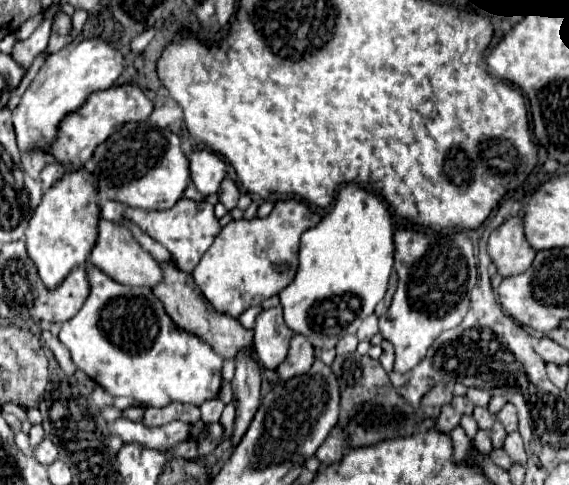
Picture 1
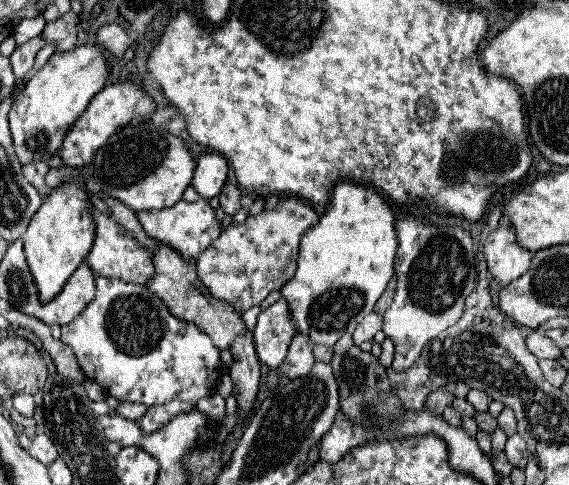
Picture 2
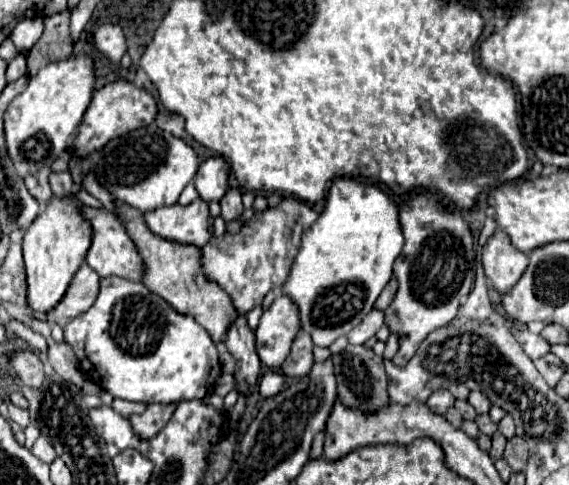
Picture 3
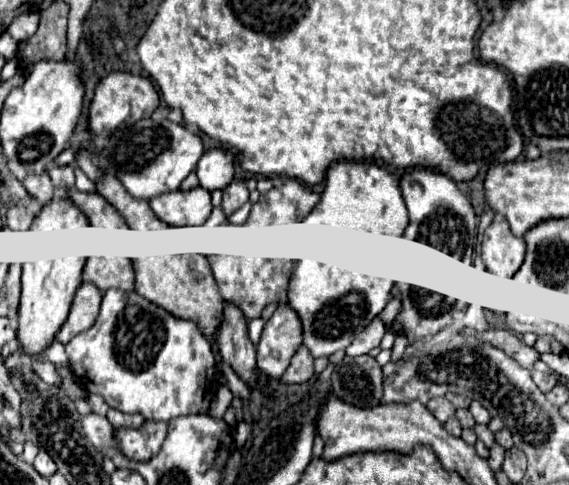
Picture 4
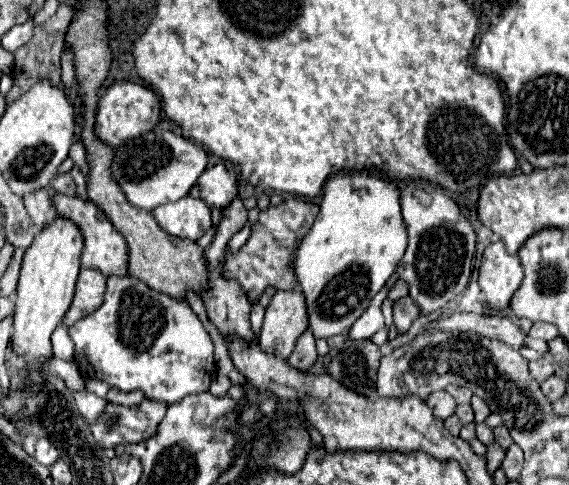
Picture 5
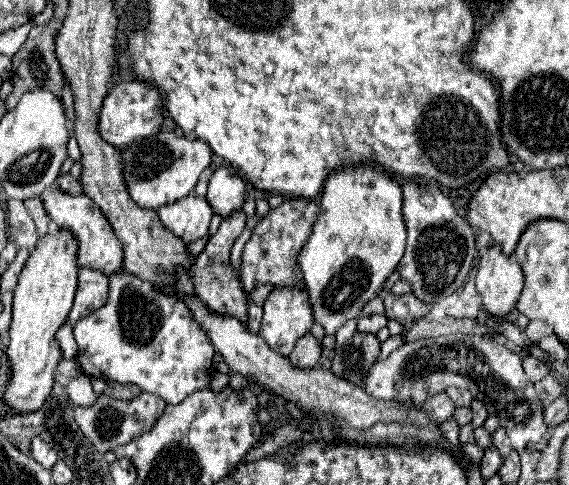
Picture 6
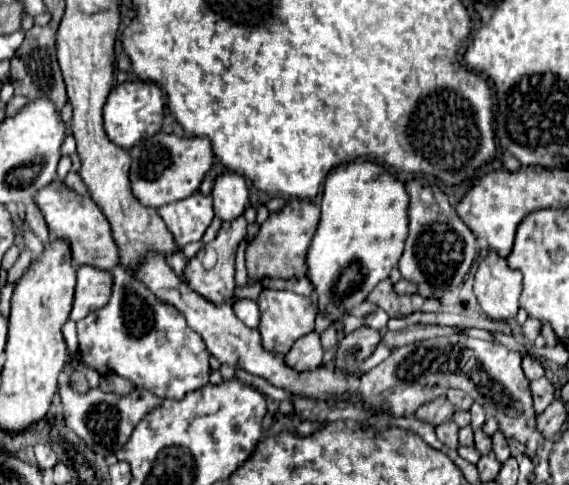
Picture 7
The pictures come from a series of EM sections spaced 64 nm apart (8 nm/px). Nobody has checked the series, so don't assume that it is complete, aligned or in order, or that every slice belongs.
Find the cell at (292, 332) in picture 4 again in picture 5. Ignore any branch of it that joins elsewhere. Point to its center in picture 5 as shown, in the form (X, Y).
(287, 318)

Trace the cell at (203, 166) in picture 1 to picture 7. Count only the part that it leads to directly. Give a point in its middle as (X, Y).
(230, 194)

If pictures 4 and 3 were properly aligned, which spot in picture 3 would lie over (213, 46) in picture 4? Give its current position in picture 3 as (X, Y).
(212, 54)

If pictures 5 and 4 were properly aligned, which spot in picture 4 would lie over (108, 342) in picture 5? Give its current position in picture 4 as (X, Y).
(107, 357)

